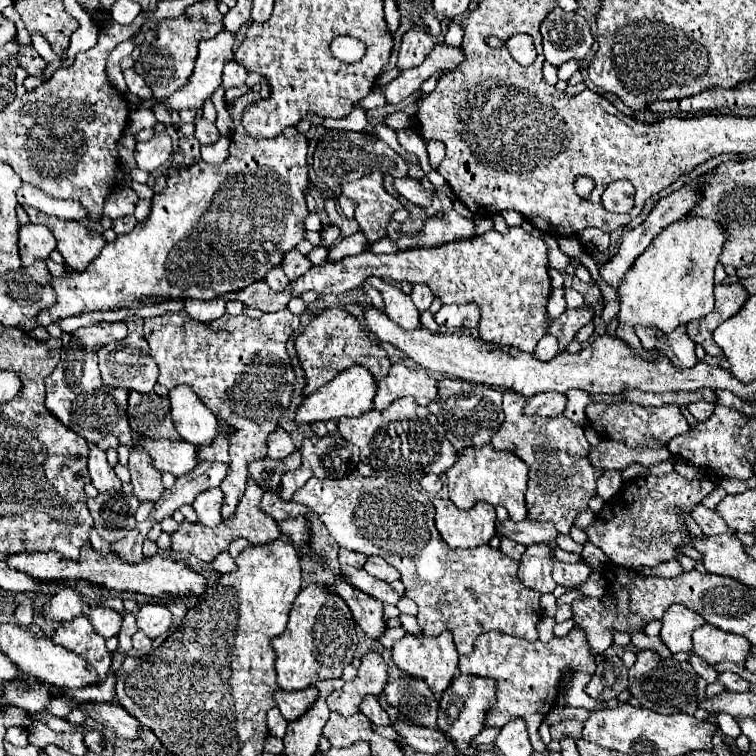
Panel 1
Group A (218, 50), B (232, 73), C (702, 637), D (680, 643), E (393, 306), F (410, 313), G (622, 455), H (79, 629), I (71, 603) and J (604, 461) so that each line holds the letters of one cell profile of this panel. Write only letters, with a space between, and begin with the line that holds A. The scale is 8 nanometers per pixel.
A
B
C
D
E F
G J
H
I

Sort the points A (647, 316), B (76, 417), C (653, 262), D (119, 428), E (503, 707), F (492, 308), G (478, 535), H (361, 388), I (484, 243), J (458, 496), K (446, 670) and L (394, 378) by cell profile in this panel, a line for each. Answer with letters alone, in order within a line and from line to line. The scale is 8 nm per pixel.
A C
B D
E
F I
G
H
J
K
L

